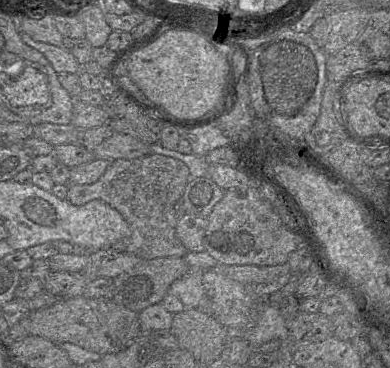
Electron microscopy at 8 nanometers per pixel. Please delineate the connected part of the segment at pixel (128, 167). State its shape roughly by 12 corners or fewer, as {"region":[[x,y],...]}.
{"region":[[165,155],[110,161],[75,206],[101,200],[131,234],[110,249],[183,258],[175,227],[190,173]]}

